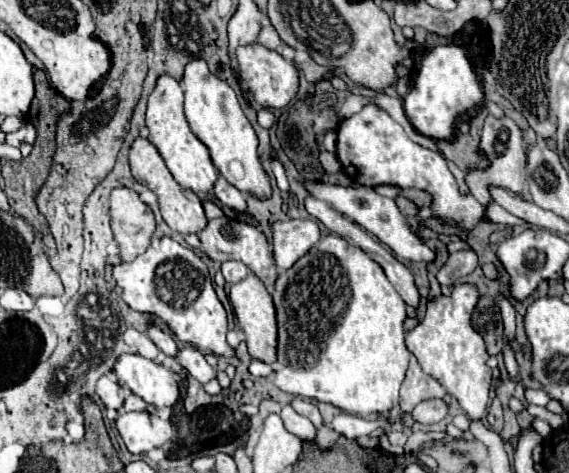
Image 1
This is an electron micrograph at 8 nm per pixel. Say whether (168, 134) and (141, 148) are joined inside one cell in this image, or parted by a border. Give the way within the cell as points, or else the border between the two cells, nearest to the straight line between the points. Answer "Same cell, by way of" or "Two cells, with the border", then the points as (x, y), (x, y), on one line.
Two cells, with the border (148, 138), (156, 146), (156, 149), (160, 151), (160, 155), (164, 158), (166, 167), (170, 170), (172, 177), (182, 187), (191, 189), (199, 196)

